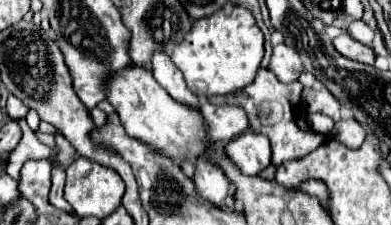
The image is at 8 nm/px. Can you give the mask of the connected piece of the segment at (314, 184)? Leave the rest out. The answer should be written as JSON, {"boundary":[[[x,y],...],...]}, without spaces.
{"boundary":[[[307,180],[307,182],[303,182],[303,184],[299,186],[299,190],[305,192],[305,194],[311,194],[311,196],[317,196],[317,198],[321,200],[321,204],[327,206],[329,192],[327,192],[327,186],[325,186],[323,182],[319,182],[319,180]]]}

